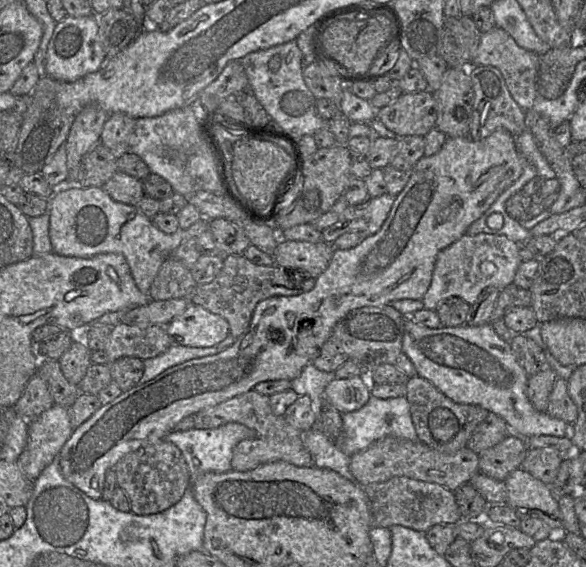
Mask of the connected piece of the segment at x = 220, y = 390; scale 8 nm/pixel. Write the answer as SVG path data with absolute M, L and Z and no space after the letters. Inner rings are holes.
M498 129L479 141L473 141L469 137L447 137L439 152L432 156L423 156L414 164L411 172L409 172L409 179L406 185L395 196L390 212L381 228L375 234L367 236L360 244L353 248L334 250L328 267L316 278L315 286L311 291L297 296L271 297L259 302L255 307L248 329L236 338L233 345L220 351L218 354L192 359L168 368L154 379L122 392L110 403L102 405L88 420L74 428L70 438L64 444L58 455L58 462L63 476L90 498L95 500L102 499L105 476L108 470L113 469L117 462L128 453L165 439L165 437L172 432L176 424L184 418L193 416L204 409L251 391L254 386L260 382L282 379L291 381L297 378L303 368L319 355L321 347L329 340L337 322L350 311L365 306L386 306L395 300L421 300L430 286L434 265L439 252L466 234L468 227L479 219L495 200L521 176L524 169L524 160L525 159L516 149L515 138L505 129Z

